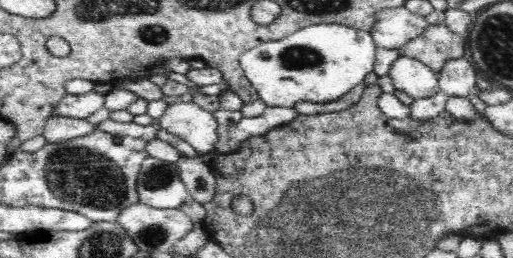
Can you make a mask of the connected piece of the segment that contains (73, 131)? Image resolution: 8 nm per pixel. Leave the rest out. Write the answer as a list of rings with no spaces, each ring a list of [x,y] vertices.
[[[50,117],[46,122],[43,137],[47,143],[61,143],[96,133],[99,125],[89,122],[87,119]]]

